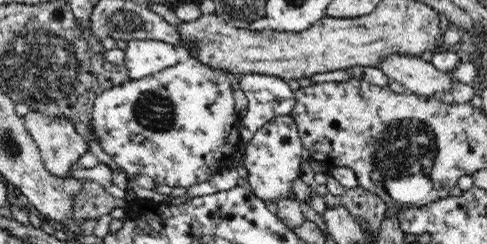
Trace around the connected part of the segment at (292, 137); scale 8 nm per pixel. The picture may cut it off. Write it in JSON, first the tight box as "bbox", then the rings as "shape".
{"bbox":[241,115,303,203],"shape":[[[291,115],[277,116],[265,123],[245,144],[246,155],[241,171],[251,187],[251,192],[265,203],[277,203],[283,198],[295,200],[293,186],[300,177],[299,165],[301,165],[303,147],[298,127]]]}

